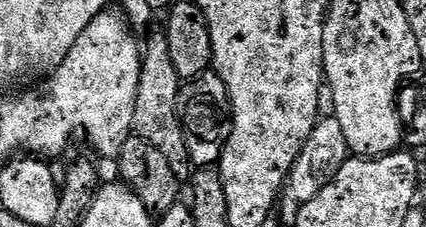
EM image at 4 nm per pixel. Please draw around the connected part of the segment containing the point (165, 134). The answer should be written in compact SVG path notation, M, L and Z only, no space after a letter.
M162 30L153 32L151 40L145 43L142 48L142 53L143 68L141 69L141 81L137 91L134 134L149 145L153 145L153 149L161 149L165 161L169 161L169 165L173 165L173 173L177 173L180 181L190 180L193 174L193 164L189 157L183 126L179 123L181 80L173 65L168 36Z

